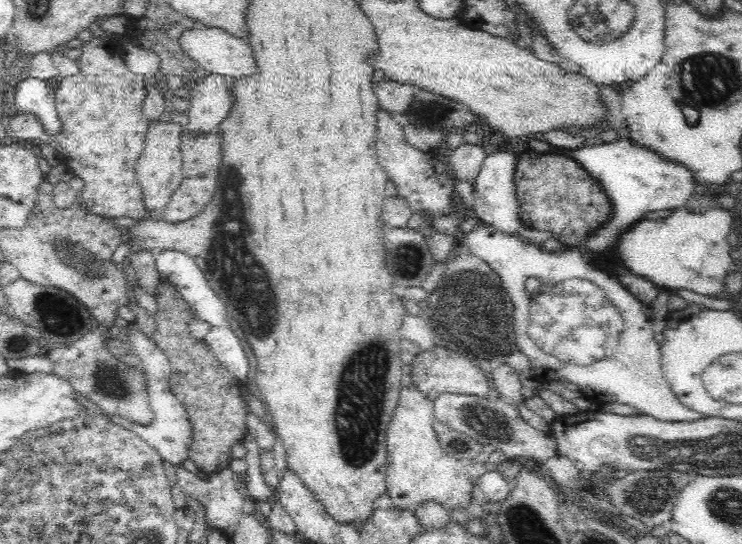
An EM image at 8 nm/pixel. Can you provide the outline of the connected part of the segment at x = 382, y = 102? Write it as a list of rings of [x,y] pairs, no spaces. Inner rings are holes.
[[[387,78],[373,84],[373,92],[377,96],[379,108],[399,120],[408,110],[406,106],[412,104],[412,96],[416,89],[411,84],[404,84]]]

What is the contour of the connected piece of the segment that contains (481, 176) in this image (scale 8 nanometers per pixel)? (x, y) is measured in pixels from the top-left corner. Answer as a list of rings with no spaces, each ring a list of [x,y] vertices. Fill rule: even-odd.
[[[511,150],[488,155],[473,184],[475,217],[482,223],[509,235],[512,235],[512,232],[518,232],[518,228],[523,224],[515,191],[516,164],[518,164],[518,154],[513,154]]]

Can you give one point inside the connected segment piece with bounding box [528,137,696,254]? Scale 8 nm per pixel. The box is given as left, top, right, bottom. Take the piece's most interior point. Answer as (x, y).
(637, 181)

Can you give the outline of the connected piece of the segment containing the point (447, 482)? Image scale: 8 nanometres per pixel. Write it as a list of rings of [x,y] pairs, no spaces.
[[[413,384],[400,388],[398,406],[392,415],[392,422],[388,428],[388,456],[387,493],[391,496],[393,508],[415,509],[422,502],[432,501],[446,510],[468,508],[470,506],[470,492],[472,489],[472,477],[464,467],[464,464],[453,456],[448,456],[441,447],[436,437],[433,424],[436,422],[433,403],[428,400]]]

